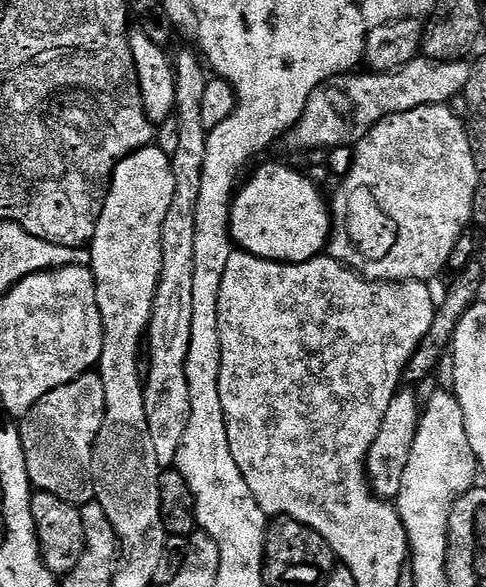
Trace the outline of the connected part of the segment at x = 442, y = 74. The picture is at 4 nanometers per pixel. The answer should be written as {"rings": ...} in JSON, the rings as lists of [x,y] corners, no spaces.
{"rings":[[[420,56],[405,64],[401,70],[390,70],[384,74],[338,74],[336,78],[322,82],[311,93],[305,112],[295,127],[285,135],[285,142],[299,152],[323,147],[354,147],[377,123],[389,116],[422,106],[447,104],[451,97],[463,93],[469,84],[470,71],[470,65],[463,60],[435,62],[432,58]]]}

